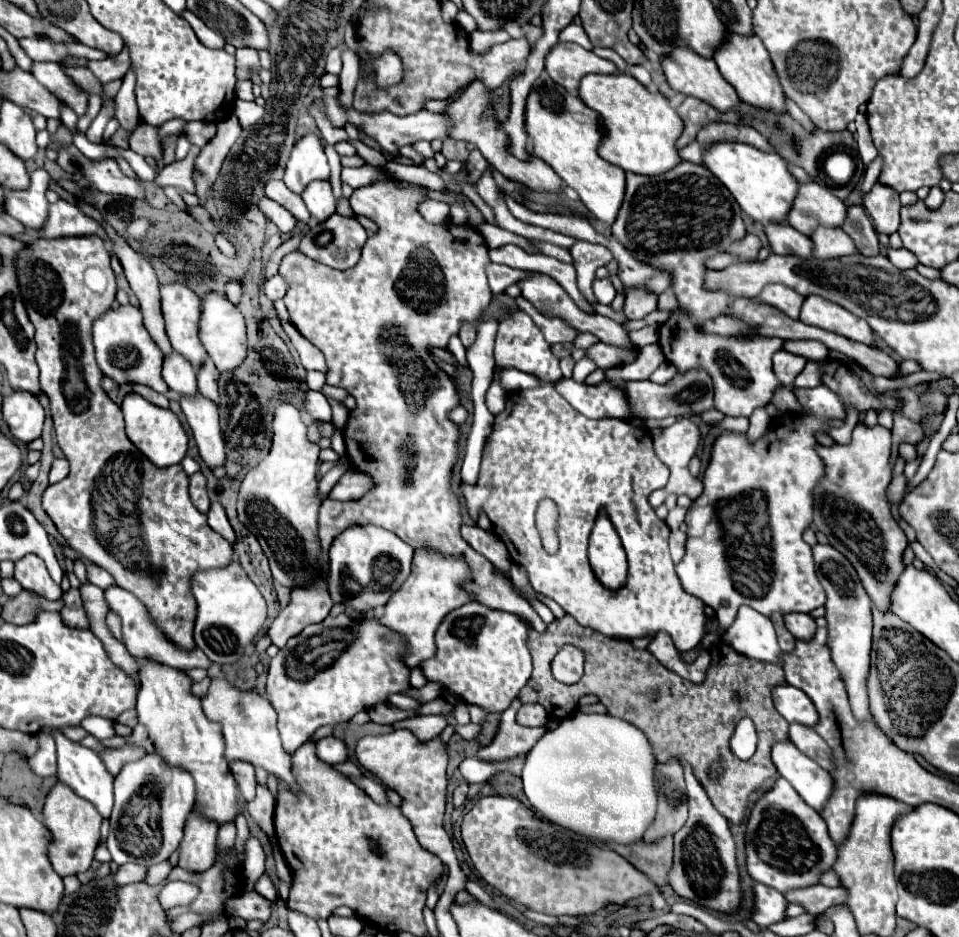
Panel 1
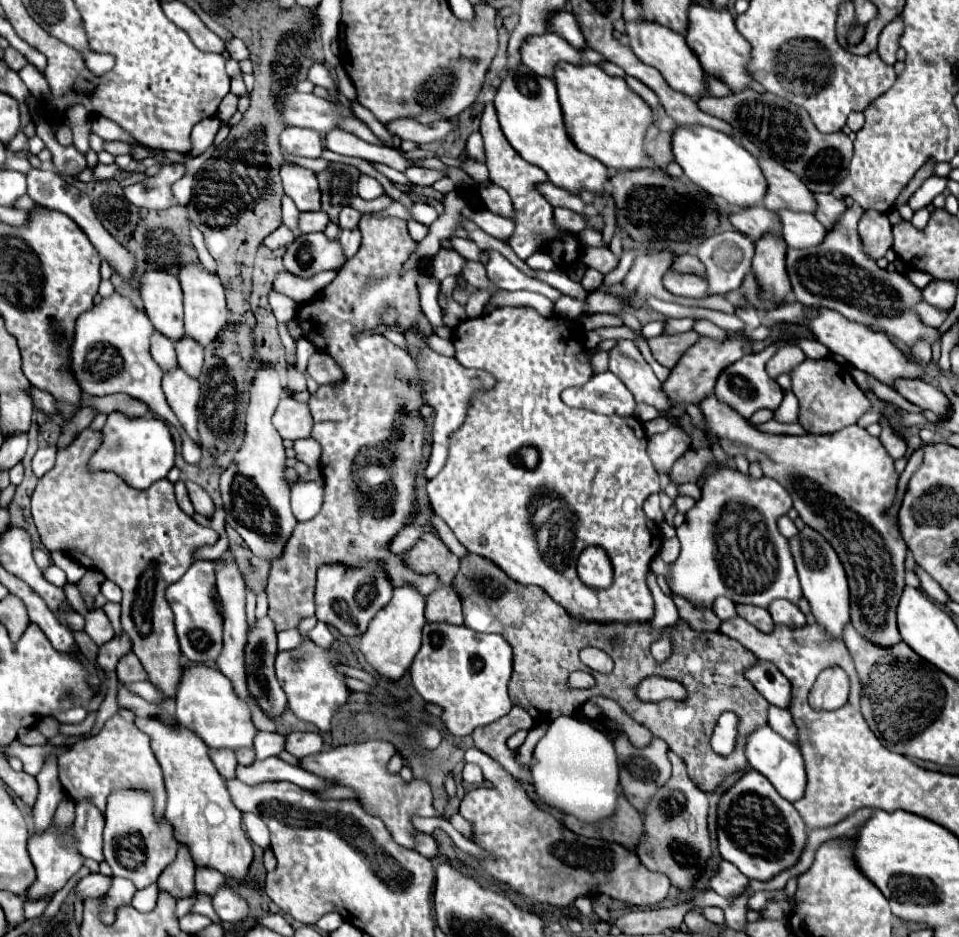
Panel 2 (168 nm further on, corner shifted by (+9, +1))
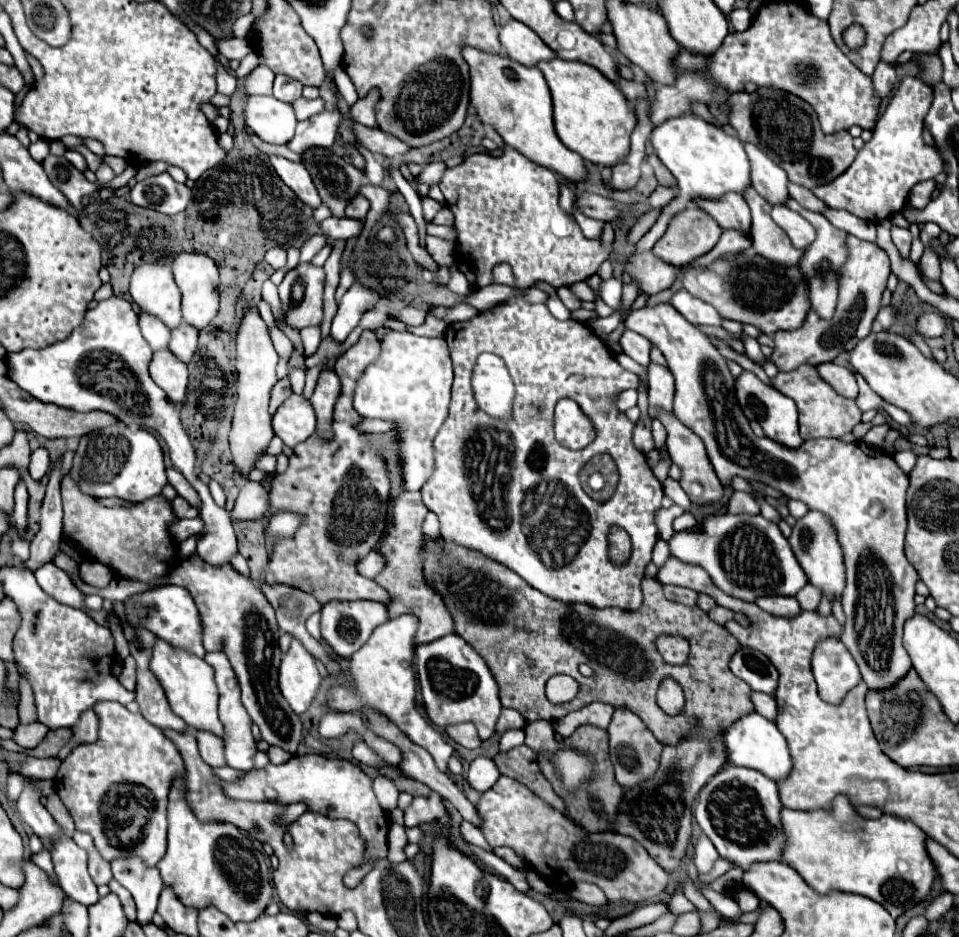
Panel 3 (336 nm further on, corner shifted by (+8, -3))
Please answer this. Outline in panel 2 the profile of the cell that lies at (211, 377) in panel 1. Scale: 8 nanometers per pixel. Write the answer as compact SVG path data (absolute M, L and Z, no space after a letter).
M183 337L183 339L175 341L175 351L177 351L179 367L187 375L199 377L201 367L203 367L203 347L199 343L193 343L193 339Z

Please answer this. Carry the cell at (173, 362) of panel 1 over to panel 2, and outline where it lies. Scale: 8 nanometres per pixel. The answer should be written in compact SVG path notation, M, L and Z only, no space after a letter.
M155 331L153 337L151 337L151 357L157 361L157 365L163 371L171 371L173 367L177 367L175 345L173 345L171 339L167 339L159 331Z

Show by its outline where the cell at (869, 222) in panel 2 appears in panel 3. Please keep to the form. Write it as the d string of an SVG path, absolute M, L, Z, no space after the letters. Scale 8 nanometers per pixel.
M858 237L848 239L848 261L846 271L842 271L842 295L838 297L838 307L832 319L820 319L814 311L808 311L802 327L794 331L776 331L774 333L774 351L770 357L764 357L758 361L760 367L766 363L774 363L778 371L794 371L796 367L808 363L808 365L820 365L834 361L840 353L848 351L864 339L872 331L872 321L876 313L880 311L880 297L886 287L888 275L890 275L890 259L888 253L878 247L876 243L862 241Z

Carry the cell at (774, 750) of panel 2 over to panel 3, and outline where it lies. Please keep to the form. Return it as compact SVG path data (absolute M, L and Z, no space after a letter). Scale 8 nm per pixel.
M758 713L740 717L726 731L724 745L726 745L726 751L728 751L728 759L734 765L760 771L760 773L764 773L766 777L770 777L776 783L782 783L790 775L792 755L790 755L790 749L788 749L788 743L784 739L784 735L778 731L778 727L772 721L768 721L766 717L762 717Z

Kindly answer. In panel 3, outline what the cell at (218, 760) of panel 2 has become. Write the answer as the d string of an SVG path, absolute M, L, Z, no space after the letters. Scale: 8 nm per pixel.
M198 731L196 733L198 739L198 749L202 759L210 765L210 767L224 767L226 765L226 757L224 757L224 741L218 739L216 735L210 735L206 731Z

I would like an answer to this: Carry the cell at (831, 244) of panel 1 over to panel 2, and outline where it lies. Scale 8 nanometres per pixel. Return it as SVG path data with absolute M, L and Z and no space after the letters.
M777 211L777 215L781 219L783 239L787 241L787 245L791 245L795 249L819 245L827 235L827 229L821 223L817 223L813 213Z

